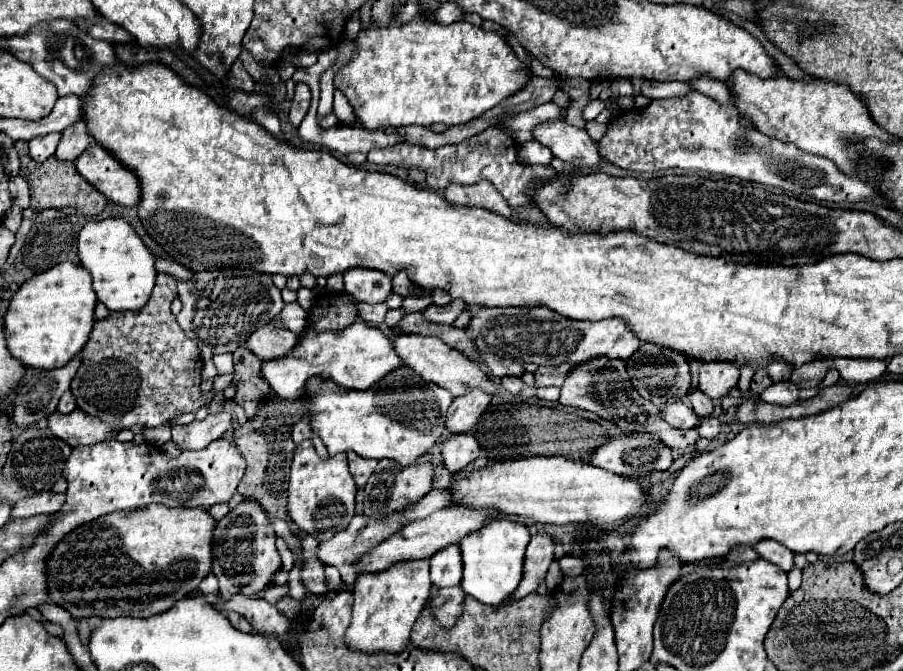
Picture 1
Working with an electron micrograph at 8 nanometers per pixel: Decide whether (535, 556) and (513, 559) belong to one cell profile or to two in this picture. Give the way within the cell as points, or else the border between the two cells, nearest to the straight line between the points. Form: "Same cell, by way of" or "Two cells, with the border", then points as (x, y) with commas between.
Two cells, with the border (510, 600), (510, 597), (517, 591), (517, 588), (519, 587), (521, 580), (523, 579), (525, 552), (530, 537), (532, 536)

